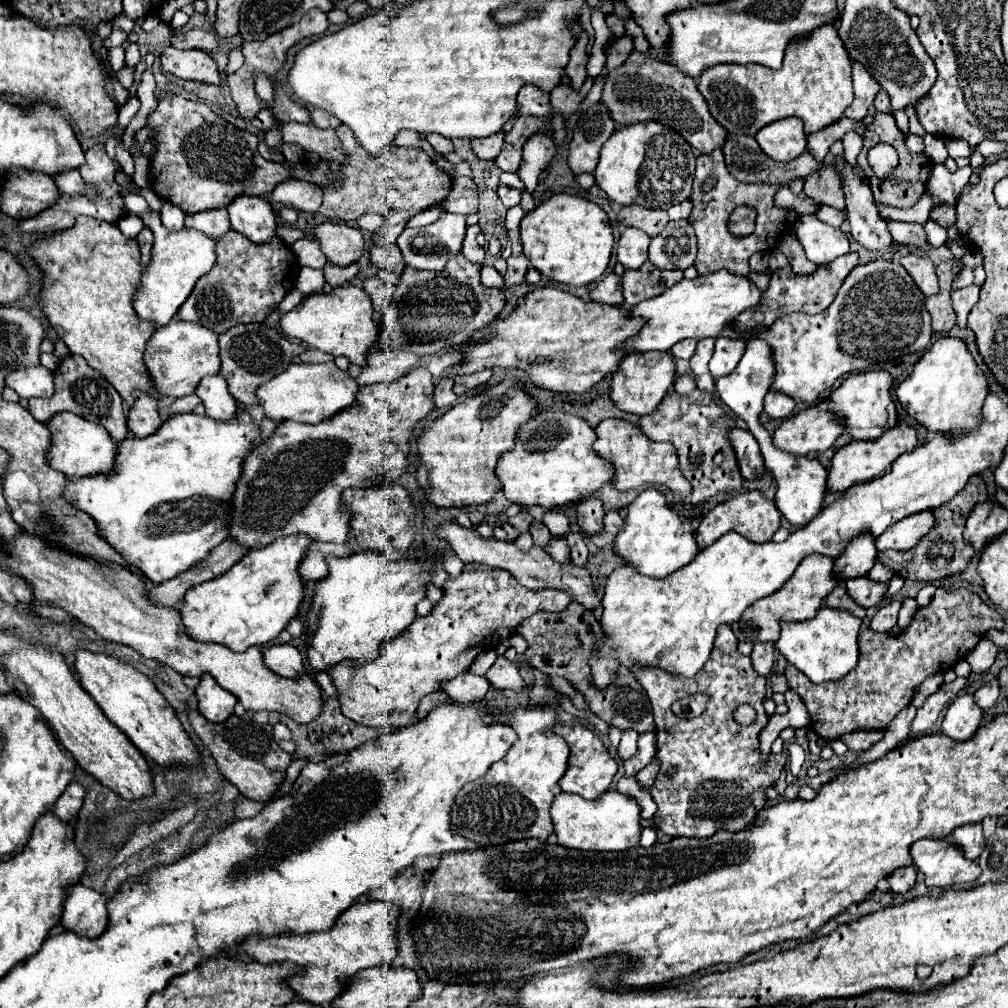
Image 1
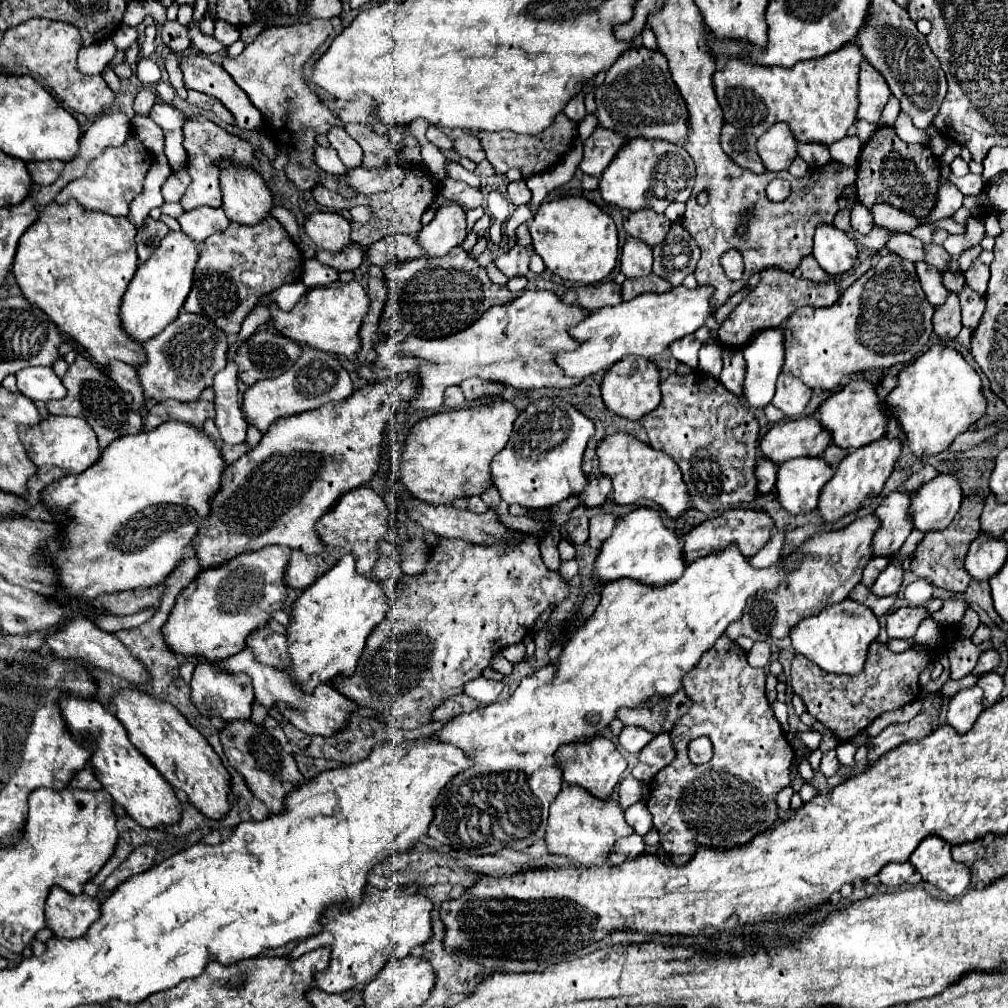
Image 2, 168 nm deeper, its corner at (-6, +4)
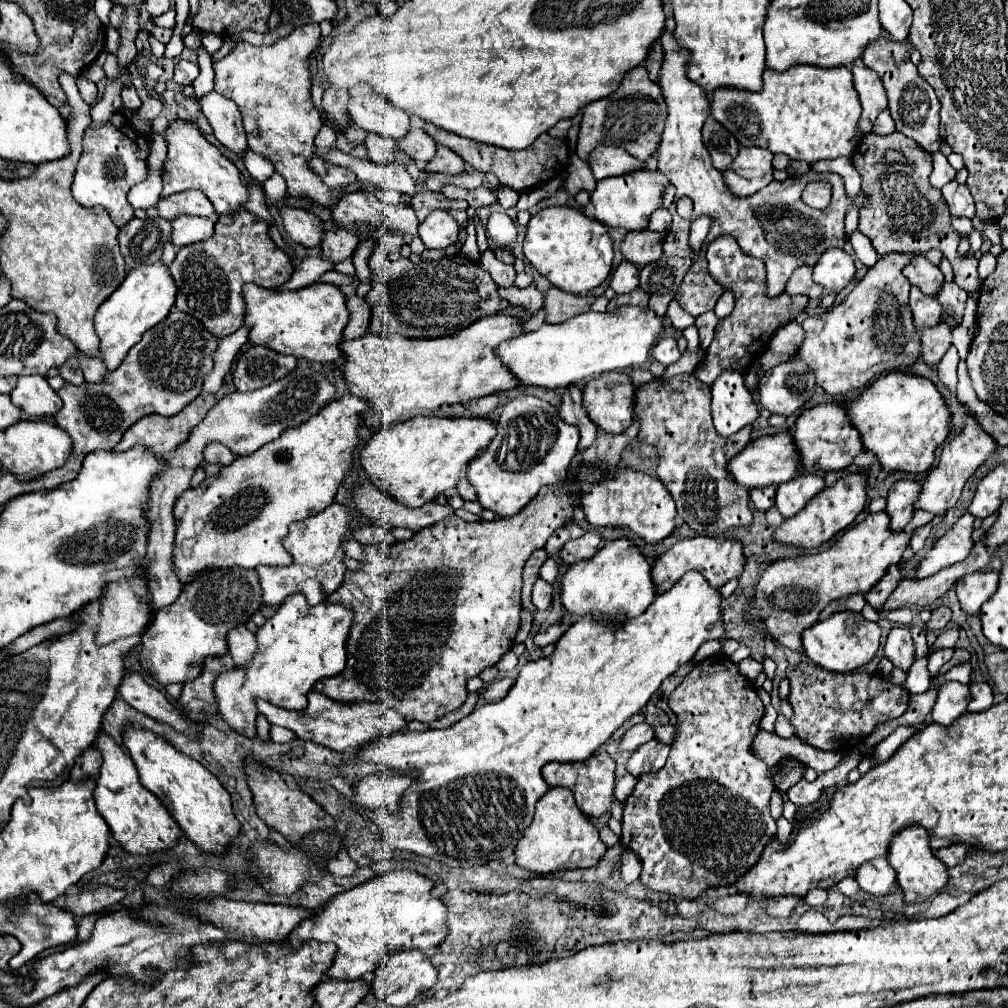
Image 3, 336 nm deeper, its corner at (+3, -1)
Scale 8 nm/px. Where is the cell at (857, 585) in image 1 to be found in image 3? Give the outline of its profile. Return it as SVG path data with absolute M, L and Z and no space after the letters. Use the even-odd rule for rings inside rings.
M889 566L887 572L885 572L885 576L865 594L865 600L867 600L873 608L881 610L881 608L883 608L883 602L885 602L887 596L895 590L897 584L899 584L899 568L897 568L897 566Z

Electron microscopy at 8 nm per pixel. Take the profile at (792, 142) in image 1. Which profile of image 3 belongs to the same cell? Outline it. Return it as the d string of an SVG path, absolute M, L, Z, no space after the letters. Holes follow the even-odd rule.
M741 148L725 174L735 196L751 196L773 180L773 154L765 148Z

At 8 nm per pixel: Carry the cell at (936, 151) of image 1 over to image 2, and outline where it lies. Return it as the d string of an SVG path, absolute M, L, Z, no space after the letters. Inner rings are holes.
M951 172L949 175L949 180L962 192L963 195L977 195L983 192L984 186L982 183L981 174L968 173L966 178L966 183L962 183L961 178L957 178Z

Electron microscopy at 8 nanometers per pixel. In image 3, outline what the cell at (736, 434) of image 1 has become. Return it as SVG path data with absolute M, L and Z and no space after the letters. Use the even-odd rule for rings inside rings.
M769 486L769 488L759 488L759 490L751 490L751 502L755 504L757 510L769 510L775 502L775 490L777 486Z

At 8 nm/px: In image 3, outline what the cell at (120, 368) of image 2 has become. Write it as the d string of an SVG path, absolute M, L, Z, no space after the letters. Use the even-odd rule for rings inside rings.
M77 352L77 358L81 362L81 368L83 368L87 382L101 382L109 374L109 370L105 368L105 362L101 358L91 358L91 356L85 356L81 352Z

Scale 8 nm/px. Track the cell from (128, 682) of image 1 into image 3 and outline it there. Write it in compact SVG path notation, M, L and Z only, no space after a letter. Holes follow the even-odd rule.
M133 724L125 728L123 746L129 750L137 766L141 784L163 802L185 836L193 840L201 850L223 854L227 844L231 844L231 840L239 834L241 826L233 816L231 796L221 786L217 776L189 754L179 752L165 738L157 736L155 732L145 732L145 728L135 728Z

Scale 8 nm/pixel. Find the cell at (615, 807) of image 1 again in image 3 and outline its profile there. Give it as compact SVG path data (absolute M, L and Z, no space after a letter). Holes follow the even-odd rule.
M551 788L539 802L531 826L523 832L515 848L517 864L531 872L555 872L569 868L591 868L605 854L607 846L599 838L599 828L577 808L569 788Z

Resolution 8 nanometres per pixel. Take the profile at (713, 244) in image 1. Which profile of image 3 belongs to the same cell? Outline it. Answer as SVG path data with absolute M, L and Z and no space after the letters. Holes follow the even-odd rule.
M665 30L659 38L665 60L659 72L659 86L663 90L663 98L667 102L667 122L665 122L665 132L661 138L661 148L659 148L659 160L657 160L657 170L665 172L671 176L671 184L677 188L675 198L689 196L693 200L693 214L711 214L715 218L707 240L703 242L699 254L695 254L687 242L689 238L689 220L677 216L677 212L671 210L673 224L669 232L665 234L665 244L663 252L667 256L691 256L693 264L683 278L677 300L679 304L691 314L699 316L707 310L713 310L715 302L719 300L717 296L717 282L713 276L709 276L709 268L705 264L705 252L707 244L715 240L721 234L731 234L737 238L737 244L747 256L765 260L763 264L767 266L767 296L779 296L785 290L785 282L793 274L795 268L809 264L813 266L821 252L827 248L843 248L845 244L845 232L843 232L843 218L845 218L845 208L851 204L845 196L843 188L843 178L839 174L823 174L809 170L807 174L801 176L791 176L785 182L773 180L769 186L759 190L753 196L739 198L731 196L729 188L725 186L723 176L713 168L709 160L709 152L701 140L701 128L705 120L711 116L711 102L705 96L705 90L699 84L693 84L689 76L685 76L685 60L689 60L689 52L677 52L677 42L673 40L673 32ZM809 182L829 182L831 184L831 204L825 210L813 210L801 200L801 192Z

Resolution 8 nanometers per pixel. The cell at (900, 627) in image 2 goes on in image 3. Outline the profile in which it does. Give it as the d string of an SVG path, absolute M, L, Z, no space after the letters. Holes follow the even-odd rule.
M897 624L891 628L887 642L885 642L885 656L901 670L909 670L909 666L915 660L915 652L913 652L913 640L911 640L911 632L907 626Z

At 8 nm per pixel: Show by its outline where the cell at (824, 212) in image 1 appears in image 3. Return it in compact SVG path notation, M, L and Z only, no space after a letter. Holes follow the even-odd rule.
M855 230L855 232L849 236L849 242L851 242L851 246L853 246L857 258L859 258L865 266L873 266L873 264L877 262L879 254L873 252L871 240L869 240L865 234L861 234L859 230Z

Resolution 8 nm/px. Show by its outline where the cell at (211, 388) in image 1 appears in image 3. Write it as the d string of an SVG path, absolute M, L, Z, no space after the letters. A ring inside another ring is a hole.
M219 442L207 444L203 454L205 454L207 462L215 462L215 464L221 464L221 466L227 466L227 464L231 464L235 460L233 452L225 444L219 444Z

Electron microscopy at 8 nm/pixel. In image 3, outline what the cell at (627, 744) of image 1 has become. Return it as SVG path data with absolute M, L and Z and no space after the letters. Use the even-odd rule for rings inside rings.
M645 722L637 724L637 726L633 726L633 728L629 728L625 732L625 736L619 742L619 750L635 752L641 744L645 744L645 742L649 742L653 738L655 738L655 734L653 734L653 728L649 724L645 724Z

